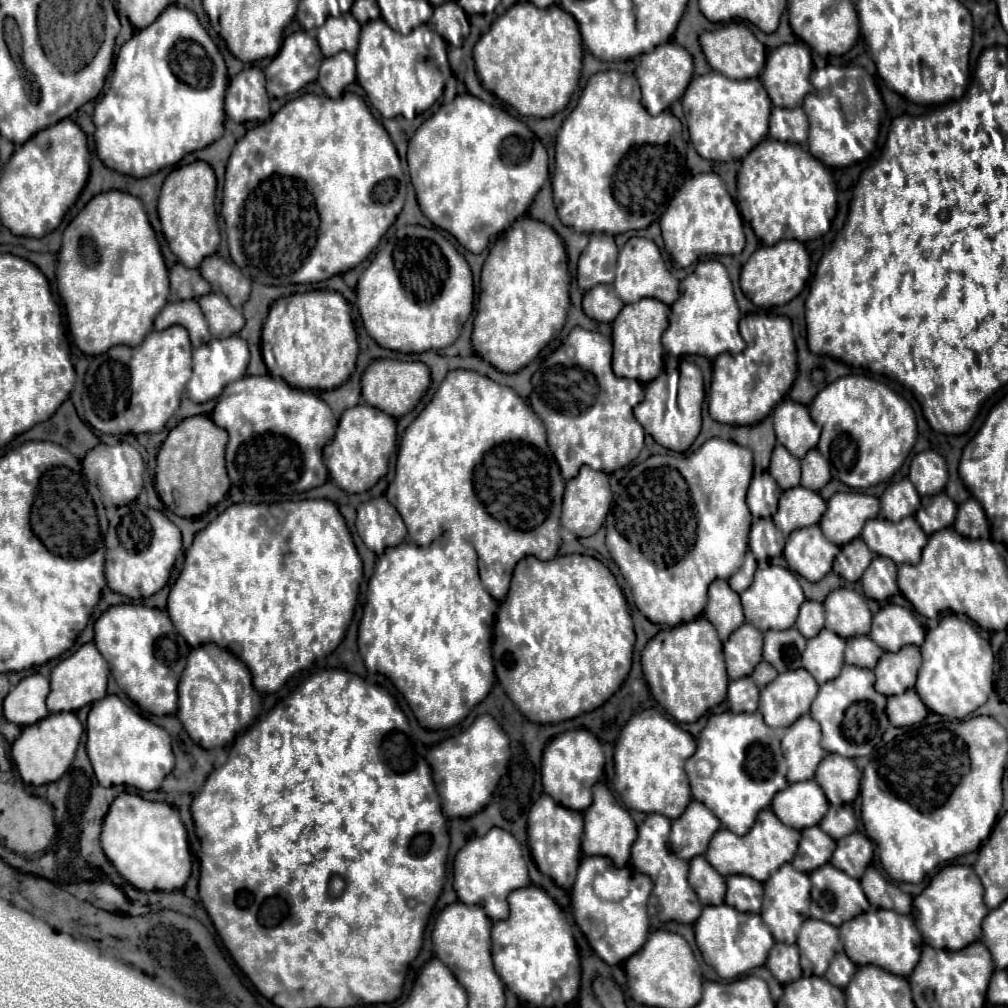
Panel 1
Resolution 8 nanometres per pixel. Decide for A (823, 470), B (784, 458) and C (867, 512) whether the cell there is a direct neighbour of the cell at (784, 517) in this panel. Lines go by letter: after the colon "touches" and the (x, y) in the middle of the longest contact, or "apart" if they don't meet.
A: touches (808, 488)
B: touches (791, 487)
C: touches (824, 512)

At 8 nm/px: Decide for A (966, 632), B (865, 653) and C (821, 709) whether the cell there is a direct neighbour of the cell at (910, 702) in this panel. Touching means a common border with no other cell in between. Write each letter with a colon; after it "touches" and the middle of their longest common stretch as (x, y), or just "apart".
A: touches (921, 699)
B: apart
C: touches (886, 712)

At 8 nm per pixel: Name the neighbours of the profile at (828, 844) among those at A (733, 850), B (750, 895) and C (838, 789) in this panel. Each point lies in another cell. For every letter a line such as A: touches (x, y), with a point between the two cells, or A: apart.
A: touches (798, 846)
B: apart
C: apart

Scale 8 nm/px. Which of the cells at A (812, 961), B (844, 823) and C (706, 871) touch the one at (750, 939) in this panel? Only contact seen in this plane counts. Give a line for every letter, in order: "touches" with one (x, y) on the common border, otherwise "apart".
A: apart
B: apart
C: touches (714, 904)

